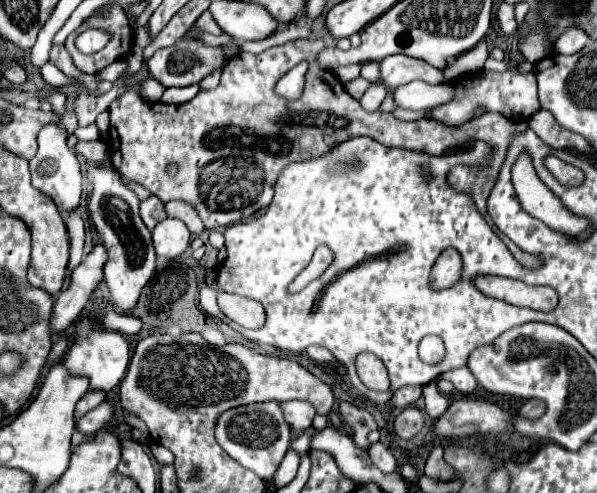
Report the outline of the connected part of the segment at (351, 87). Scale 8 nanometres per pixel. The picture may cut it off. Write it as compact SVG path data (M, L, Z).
M355 78L355 80L351 80L351 82L345 84L345 90L347 90L353 98L359 100L361 94L369 88L369 84L371 84L371 82L367 82L367 80L363 80L363 78Z

